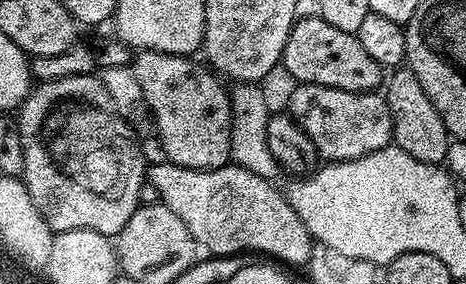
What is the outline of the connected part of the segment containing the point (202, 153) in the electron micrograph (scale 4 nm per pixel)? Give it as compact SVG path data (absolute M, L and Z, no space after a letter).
M140 51L134 56L133 70L144 94L142 102L155 114L166 162L208 171L232 162L231 97L228 88L223 88L224 80L215 73L207 75L208 68L198 67L195 61L186 55Z

